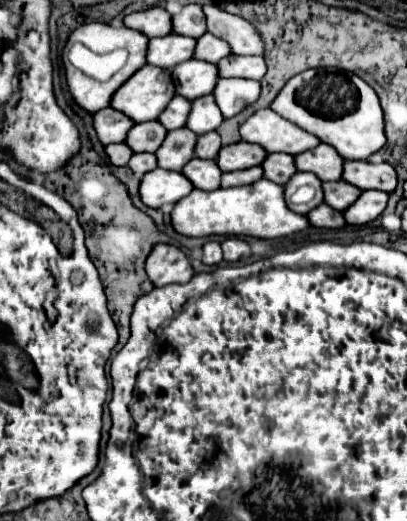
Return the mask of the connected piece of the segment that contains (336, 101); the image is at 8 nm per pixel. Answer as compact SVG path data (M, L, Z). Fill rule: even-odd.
M316 68L292 76L270 108L302 130L330 144L344 160L366 160L386 144L384 114L376 92L356 74L338 68Z

